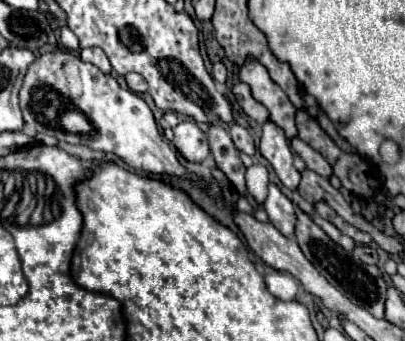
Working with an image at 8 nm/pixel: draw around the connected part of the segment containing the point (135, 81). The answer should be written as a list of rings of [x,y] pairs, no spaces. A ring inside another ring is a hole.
[[[129,72],[127,76],[125,76],[125,80],[127,80],[127,86],[129,86],[129,90],[133,90],[133,92],[137,92],[137,94],[143,94],[143,92],[147,92],[147,82],[139,76],[139,74],[135,74],[135,72]]]

